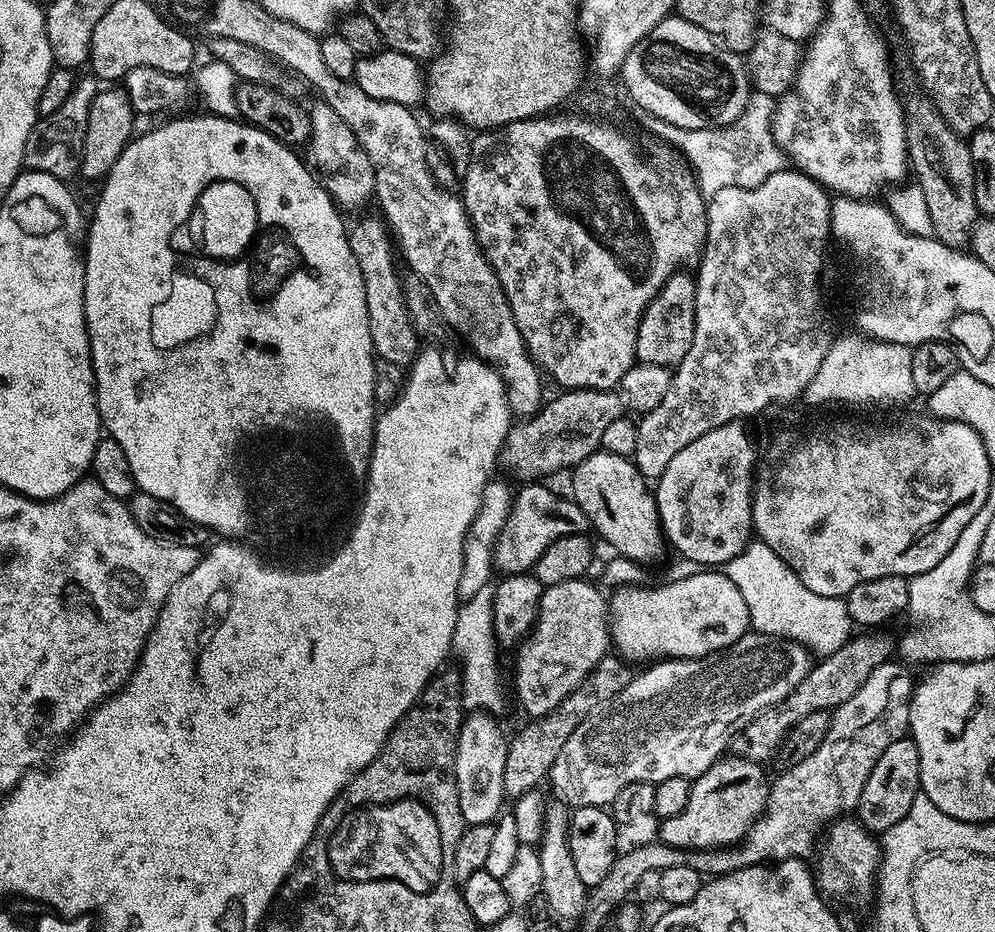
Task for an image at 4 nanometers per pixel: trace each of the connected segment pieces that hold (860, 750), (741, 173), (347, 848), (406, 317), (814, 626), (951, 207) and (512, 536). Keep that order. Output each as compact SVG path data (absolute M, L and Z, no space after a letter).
M889 662L878 666L878 670L874 670L870 678L866 678L858 694L839 704L831 713L829 728L834 730L830 730L830 736L823 738L822 744L814 754L797 764L785 767L784 773L777 780L771 781L764 812L748 829L747 837L740 840L738 846L717 846L711 850L697 851L693 855L696 857L691 857L690 860L692 867L715 878L750 864L767 864L807 857L807 852L816 844L816 835L819 834L820 827L822 832L825 826L831 825L855 809L860 801L862 786L866 786L866 778L870 778L870 770L874 770L874 762L878 762L878 758L882 758L882 750L886 750L886 742L876 734L864 738L866 744L854 744L856 756L852 758L846 758L844 754L840 754L838 758L834 744L856 734L856 728L868 722L872 710L884 708L884 712L894 710L896 714L910 714L913 687L914 676L902 665Z
M757 90L751 91L743 114L724 127L690 130L649 115L645 117L645 121L652 133L683 152L697 172L694 174L697 188L708 199L719 190L753 189L754 186L760 186L767 177L785 169L786 157L778 147L773 129L772 132L770 130L775 103L770 95Z
M395 800L389 804L374 804L355 809L341 820L336 831L327 837L328 861L341 880L370 882L371 880L397 880L415 892L428 892L436 887L444 875L442 838L434 814L421 800Z
M368 216L365 220L360 220L356 225L351 225L348 241L354 250L354 258L358 258L358 270L362 270L362 278L366 286L366 314L370 322L370 338L372 339L372 351L379 359L386 362L392 362L394 366L407 369L412 361L416 359L421 351L422 345L416 335L418 329L412 323L412 316L408 312L408 308L404 305L404 289L405 285L400 284L400 272L396 269L396 260L392 257L392 244L387 240L387 232L385 223L379 219Z
M759 540L749 543L747 548L726 563L724 571L734 582L734 586L741 591L742 598L746 601L747 612L750 614L750 626L755 631L780 639L793 640L822 658L840 649L845 641L851 639L854 625L849 618L843 597L815 594L780 556L774 554Z
M924 98L905 105L908 156L916 185L924 194L932 219L935 239L954 249L961 249L971 241L973 226L979 219L974 198L973 160L967 143L961 139Z
M532 482L516 496L500 533L496 536L496 544L491 545L492 567L497 573L504 576L518 576L527 573L535 567L538 558L554 542L563 536L569 536L575 532L583 533L589 527L588 519L584 517L584 511L576 505L575 500L567 495L559 496L548 488L543 488L543 483Z

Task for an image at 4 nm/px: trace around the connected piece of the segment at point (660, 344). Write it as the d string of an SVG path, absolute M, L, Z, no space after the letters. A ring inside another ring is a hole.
M681 270L675 272L665 284L660 288L660 292L654 299L648 303L648 309L644 312L644 317L640 319L638 326L638 334L636 335L636 358L641 364L653 364L654 366L662 366L663 368L674 370L682 362L682 358L686 358L686 350L690 350L690 342L694 342L694 326L696 325L696 281L691 275L687 276L687 271Z

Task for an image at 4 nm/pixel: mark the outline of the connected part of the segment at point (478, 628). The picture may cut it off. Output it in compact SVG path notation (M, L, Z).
M487 584L479 588L470 600L464 600L456 611L454 638L452 639L453 655L461 662L460 689L463 692L462 706L465 711L479 711L484 700L498 688L498 641L493 630L493 600L495 587Z

